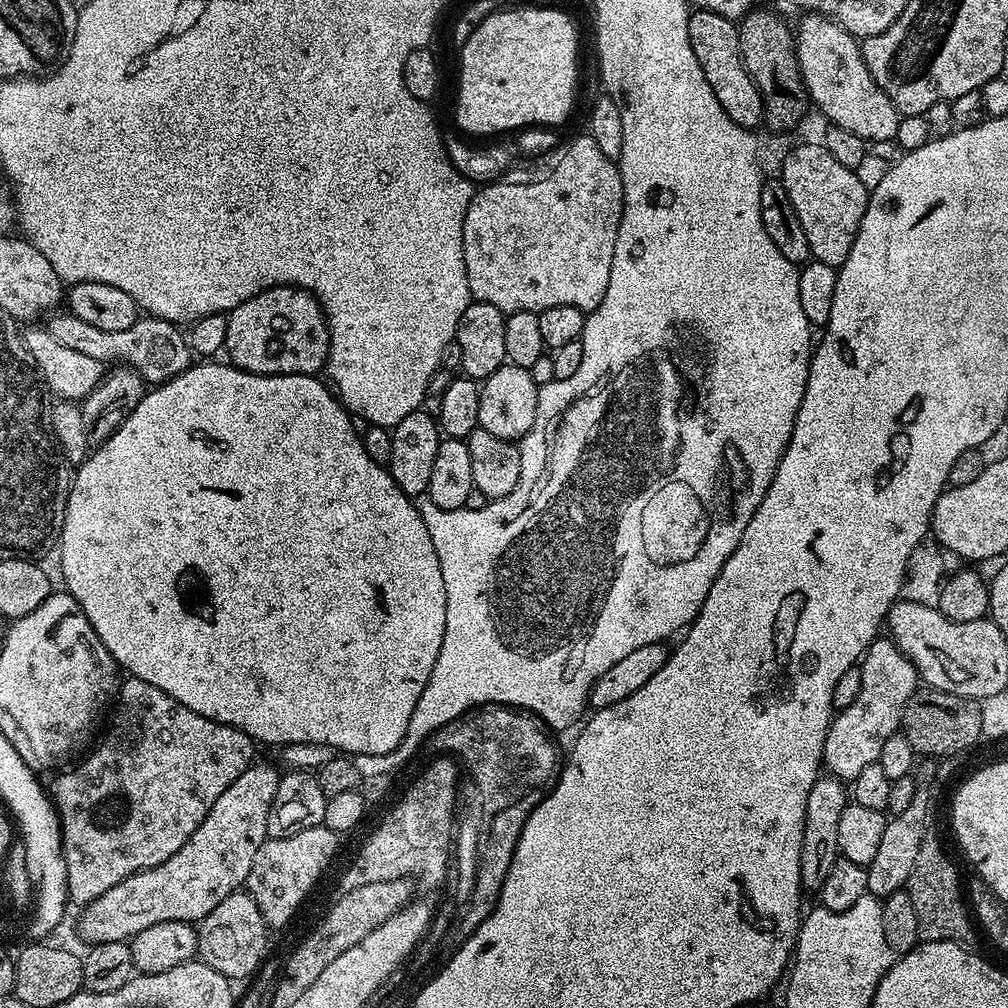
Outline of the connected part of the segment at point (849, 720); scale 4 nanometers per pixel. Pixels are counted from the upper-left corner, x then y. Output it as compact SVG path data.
M878 638L874 641L864 653L859 670L862 686L858 690L858 698L854 698L850 706L839 709L833 715L824 743L823 767L843 782L858 778L866 766L879 761L886 738L901 731L903 711L918 689L916 668L891 638Z

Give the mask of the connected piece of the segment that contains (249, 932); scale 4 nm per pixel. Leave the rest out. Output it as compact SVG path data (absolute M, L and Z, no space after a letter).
M247 891L229 892L226 898L218 902L218 906L210 910L210 914L206 914L199 921L196 934L198 959L206 966L218 970L218 974L228 977L229 981L237 982L236 980L246 979L256 967L263 965L266 960L261 955L264 933L260 917L262 914L254 898L249 896Z

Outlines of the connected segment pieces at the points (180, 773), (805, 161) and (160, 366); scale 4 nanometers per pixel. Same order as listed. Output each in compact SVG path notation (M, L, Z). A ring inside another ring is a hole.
M137 676L119 681L115 704L116 717L108 728L108 737L77 768L62 773L52 788L50 784L50 799L60 818L68 899L77 906L94 902L94 898L106 894L110 886L118 886L127 876L156 868L170 854L178 854L190 834L202 826L206 814L212 812L214 802L252 767L252 755L258 751L242 730L194 714L182 702Z
M801 143L793 147L783 162L779 179L789 195L802 230L806 232L811 259L821 260L831 268L839 269L848 260L854 246L854 238L866 214L870 190L858 182L855 168L842 166L842 162L838 162L824 145Z
M60 314L49 315L47 317L47 320L49 320L46 320L50 338L55 338L57 342L62 342L62 346L66 346L70 350L82 350L82 354L86 354L90 358L98 358L98 362L102 362L105 366L127 366L133 368L144 379L145 385L165 384L168 380L173 380L175 376L185 372L187 368L192 367L194 363L194 353L191 346L188 345L187 335L170 320L163 320L157 316L144 314L136 319L134 326L130 326L130 330L98 330L98 326L94 326L90 322L82 322L82 318L77 316L71 314L65 314L65 316L56 315Z

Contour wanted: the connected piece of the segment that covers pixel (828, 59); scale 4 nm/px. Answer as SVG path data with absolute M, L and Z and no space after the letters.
M819 14L801 15L800 29L794 32L796 57L815 111L827 118L829 125L837 124L850 134L858 134L866 142L895 141L901 114L887 94L870 78L862 58L861 41L830 17Z

